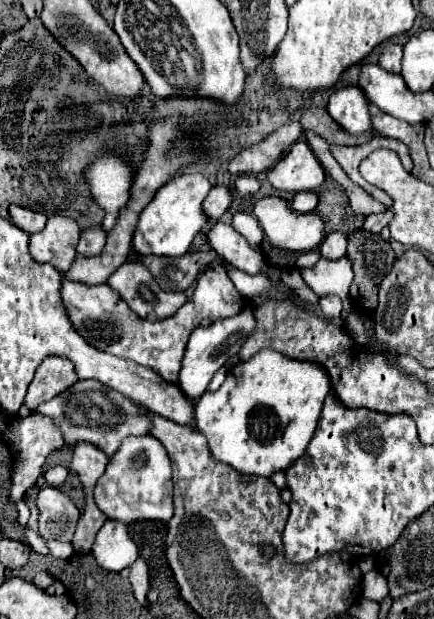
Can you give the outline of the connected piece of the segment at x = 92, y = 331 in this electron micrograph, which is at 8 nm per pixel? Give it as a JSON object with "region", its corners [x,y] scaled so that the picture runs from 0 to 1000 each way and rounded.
{"region":[[[488,428],[475,441],[456,451],[456,460],[442,480],[392,512],[364,519],[332,519],[323,515],[286,486],[281,480],[258,470],[249,460],[194,460],[175,454],[143,454],[143,489],[166,528],[221,564],[281,577],[304,580],[318,590],[355,596],[378,616],[406,619],[415,603],[419,574],[429,567],[429,554],[438,538],[461,525],[465,515],[512,515],[553,506],[562,496],[558,477],[544,470],[539,457],[530,454],[525,441],[507,428]]]}

